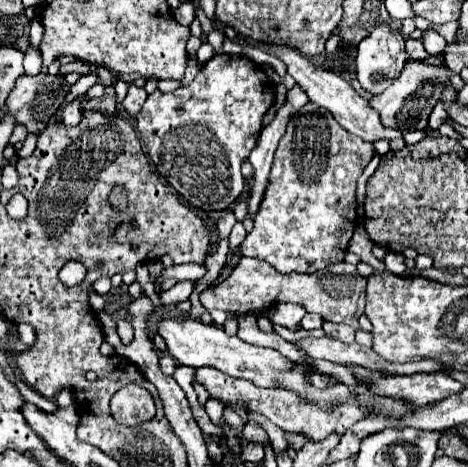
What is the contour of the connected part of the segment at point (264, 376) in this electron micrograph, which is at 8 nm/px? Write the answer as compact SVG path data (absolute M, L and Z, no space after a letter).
M162 320L156 328L156 334L164 338L166 342L166 350L168 354L182 366L210 366L216 368L228 376L234 378L244 378L254 382L260 388L272 388L274 382L278 382L282 388L296 392L304 398L312 398L316 400L320 406L328 406L332 402L344 402L350 396L350 390L340 382L338 386L328 386L324 390L318 390L310 384L304 384L304 370L296 368L288 358L284 358L280 352L270 350L270 348L260 348L260 346L252 346L242 342L238 336L228 336L220 326L210 326L210 324L202 324L200 320Z

